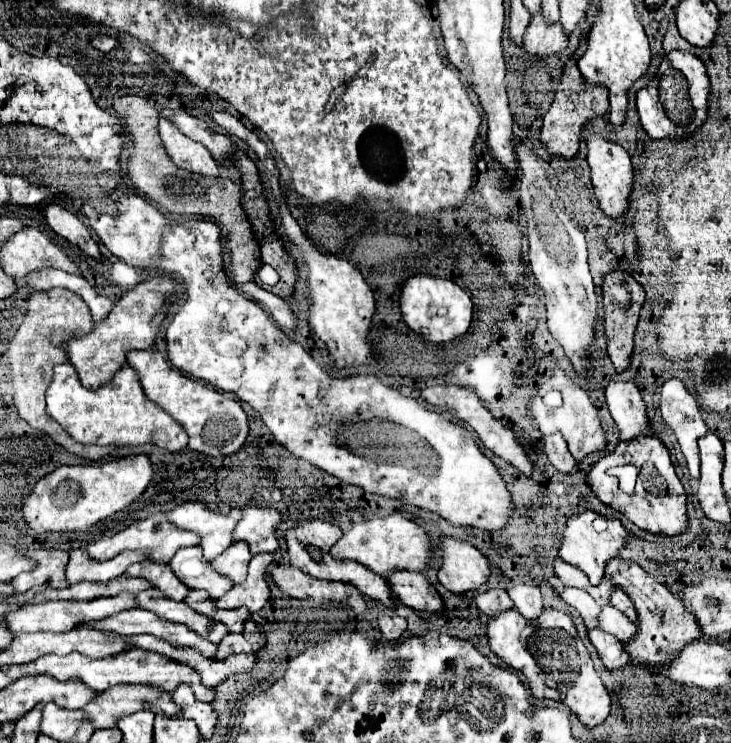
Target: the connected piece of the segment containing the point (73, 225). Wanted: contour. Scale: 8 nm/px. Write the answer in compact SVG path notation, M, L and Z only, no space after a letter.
M48 205L44 215L46 215L46 223L52 227L52 231L56 231L64 239L68 239L72 245L82 249L94 261L102 261L102 255L100 255L96 241L92 239L86 225L74 213L68 213L60 205Z

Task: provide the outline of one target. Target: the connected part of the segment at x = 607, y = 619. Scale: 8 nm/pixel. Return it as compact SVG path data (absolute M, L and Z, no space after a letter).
M612 605L602 607L602 611L598 613L598 627L602 631L608 631L612 635L616 635L620 641L630 641L634 637L636 631L636 623L630 623L626 619L626 615L622 615L618 609L614 609Z

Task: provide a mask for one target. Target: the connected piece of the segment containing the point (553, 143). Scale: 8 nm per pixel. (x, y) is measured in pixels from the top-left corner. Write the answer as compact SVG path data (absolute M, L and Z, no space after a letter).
M586 33L580 35L580 43L578 49L572 53L572 57L566 61L562 73L560 73L560 81L558 81L558 89L554 95L554 101L544 117L544 125L540 131L540 139L546 145L546 149L552 155L558 157L574 157L578 153L578 143L580 143L580 131L582 127L588 123L588 119L594 119L598 115L604 115L608 109L608 89L596 83L588 83L582 73L578 71L576 61L582 57L582 51L586 49Z

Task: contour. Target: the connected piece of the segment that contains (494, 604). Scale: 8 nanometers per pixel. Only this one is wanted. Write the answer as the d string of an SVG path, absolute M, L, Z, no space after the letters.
M488 589L484 593L478 593L474 597L474 603L478 605L480 611L484 611L486 615L494 615L494 611L502 611L502 609L510 609L514 607L514 603L510 601L510 597L506 595L504 589Z

